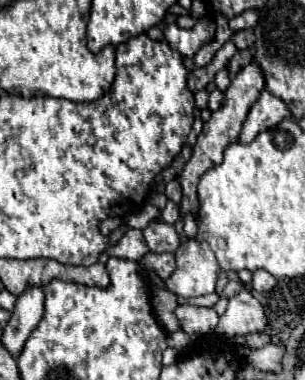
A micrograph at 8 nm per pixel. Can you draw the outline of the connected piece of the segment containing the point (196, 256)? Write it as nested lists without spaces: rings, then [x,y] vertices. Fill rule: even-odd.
[[[187,239],[175,251],[175,259],[177,259],[177,269],[165,281],[171,293],[185,299],[215,293],[221,267],[207,243]]]

